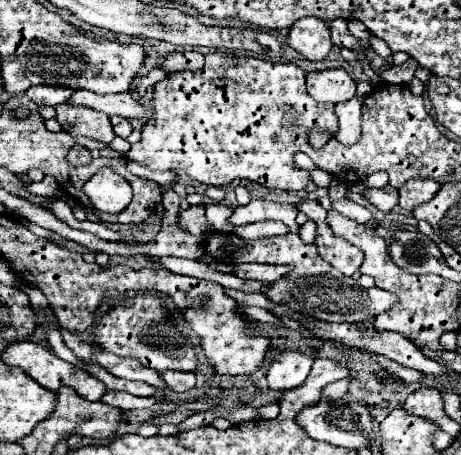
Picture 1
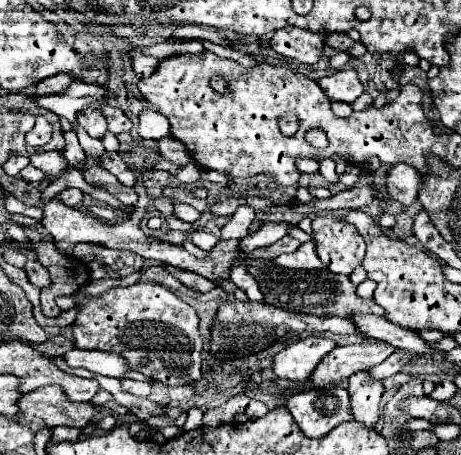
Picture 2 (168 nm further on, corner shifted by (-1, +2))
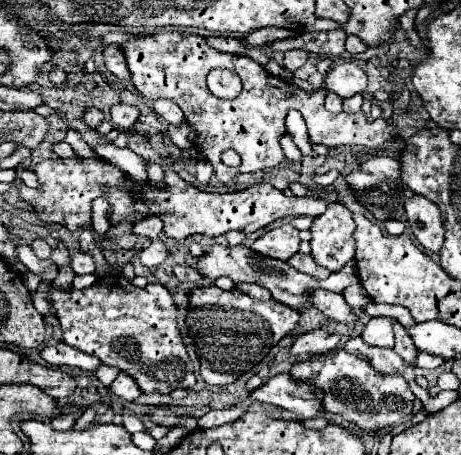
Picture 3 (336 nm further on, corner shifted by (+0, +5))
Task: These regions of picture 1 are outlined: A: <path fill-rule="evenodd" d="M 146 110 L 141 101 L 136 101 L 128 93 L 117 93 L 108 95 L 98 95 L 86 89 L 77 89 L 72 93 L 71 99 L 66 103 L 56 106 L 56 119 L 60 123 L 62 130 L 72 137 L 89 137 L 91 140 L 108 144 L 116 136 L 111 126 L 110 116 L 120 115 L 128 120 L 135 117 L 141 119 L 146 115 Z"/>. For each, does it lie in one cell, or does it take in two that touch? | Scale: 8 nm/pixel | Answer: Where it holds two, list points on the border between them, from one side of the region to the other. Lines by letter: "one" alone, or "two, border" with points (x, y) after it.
A: two, border (67, 104), (86, 105), (100, 110), (109, 116)

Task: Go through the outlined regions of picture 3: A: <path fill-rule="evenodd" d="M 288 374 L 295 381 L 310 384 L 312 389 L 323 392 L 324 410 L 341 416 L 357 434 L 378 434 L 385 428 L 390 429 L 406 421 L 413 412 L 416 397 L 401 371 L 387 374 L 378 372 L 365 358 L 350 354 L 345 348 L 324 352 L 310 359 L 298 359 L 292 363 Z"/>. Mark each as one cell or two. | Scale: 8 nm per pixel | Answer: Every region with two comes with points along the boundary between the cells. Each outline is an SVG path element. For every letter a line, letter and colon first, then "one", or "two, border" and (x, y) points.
A: one

